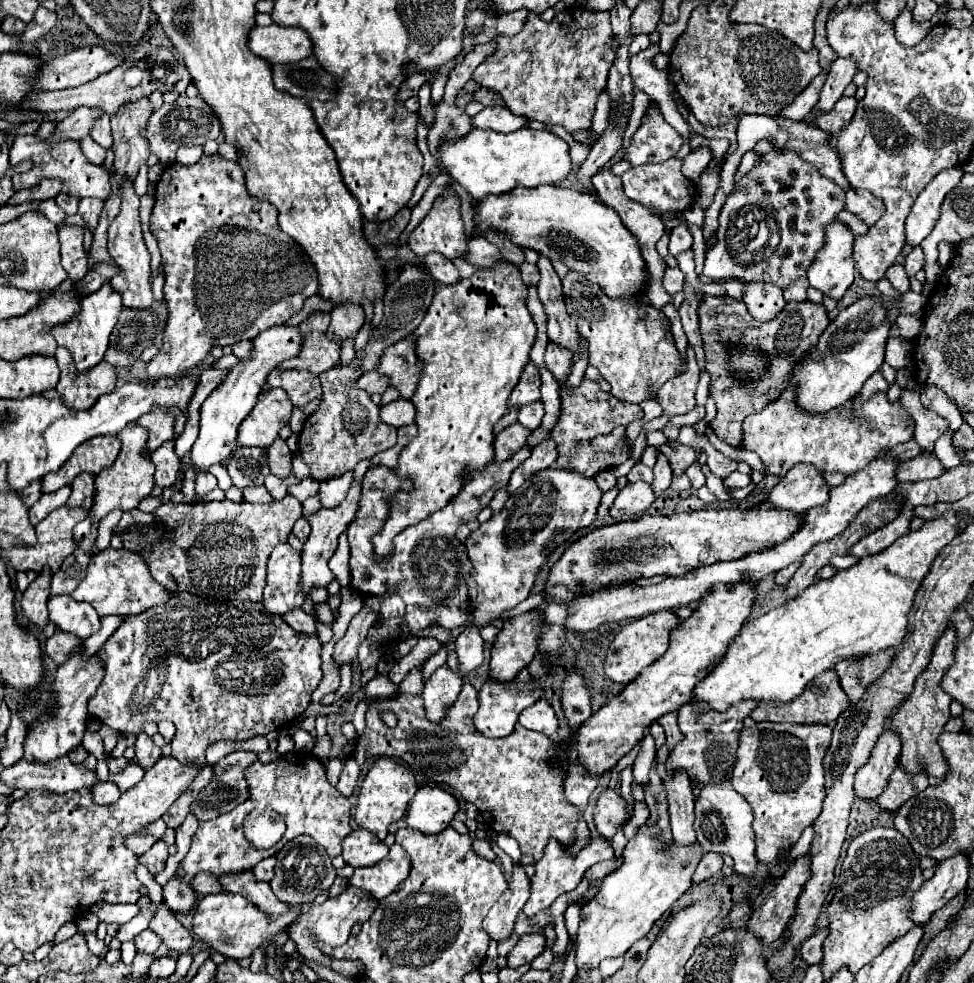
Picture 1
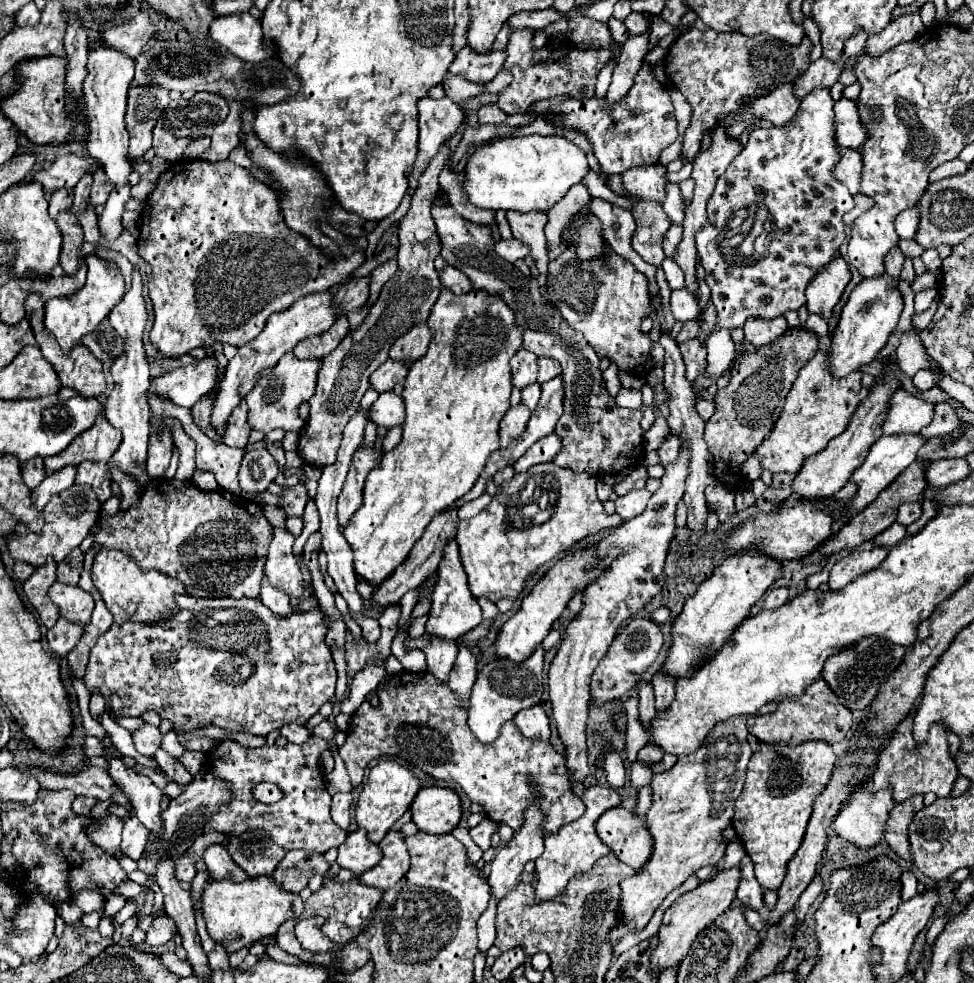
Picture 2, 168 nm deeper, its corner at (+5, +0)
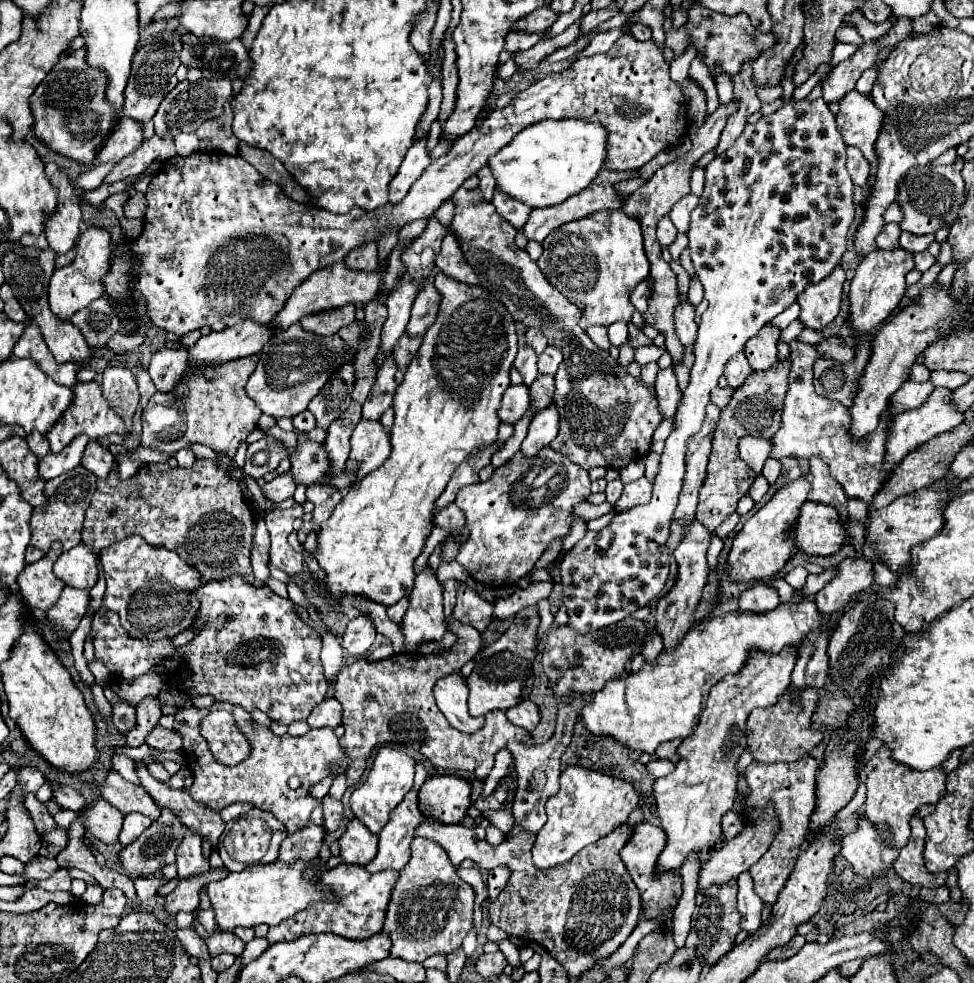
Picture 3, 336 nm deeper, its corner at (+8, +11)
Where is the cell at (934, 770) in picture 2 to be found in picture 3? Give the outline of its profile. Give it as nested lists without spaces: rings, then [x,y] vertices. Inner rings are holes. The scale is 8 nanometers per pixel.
[[[881,747],[865,767],[867,773],[867,799],[865,799],[865,817],[879,829],[879,841],[885,841],[885,845],[903,849],[911,835],[911,817],[923,807],[937,803],[941,795],[945,793],[945,781],[947,773],[941,767],[929,769],[929,771],[913,771],[897,761],[891,759],[891,753],[887,747]]]

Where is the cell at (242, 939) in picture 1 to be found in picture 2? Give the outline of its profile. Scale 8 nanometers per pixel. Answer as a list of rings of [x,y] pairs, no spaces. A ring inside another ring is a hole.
[[[268,876],[248,878],[244,882],[218,880],[204,886],[202,894],[202,918],[206,930],[216,944],[222,944],[228,954],[238,952],[240,948],[256,942],[258,938],[270,938],[278,932],[280,924],[290,918],[300,918],[302,898],[298,894],[284,892]]]

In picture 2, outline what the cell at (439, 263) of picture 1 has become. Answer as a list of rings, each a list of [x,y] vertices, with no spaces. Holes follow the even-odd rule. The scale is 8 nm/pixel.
[[[440,256],[436,258],[436,272],[438,272],[438,276],[440,276],[442,286],[444,286],[444,288],[450,288],[450,290],[456,292],[456,294],[464,294],[464,292],[468,292],[468,290],[472,288],[470,280],[468,280],[460,270],[448,266]]]

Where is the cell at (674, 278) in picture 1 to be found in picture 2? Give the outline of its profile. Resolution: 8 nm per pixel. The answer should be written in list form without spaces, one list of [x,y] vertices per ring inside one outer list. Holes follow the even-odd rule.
[[[680,288],[680,290],[672,290],[672,296],[670,296],[670,310],[674,314],[676,320],[696,320],[698,318],[698,304],[694,300],[694,296],[686,290],[686,288]]]

